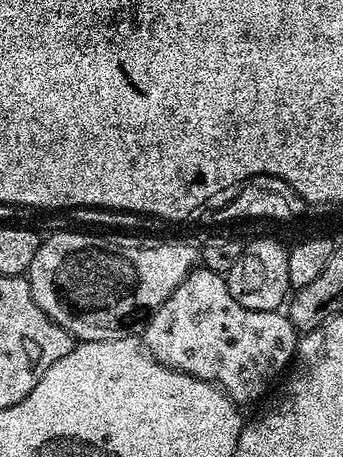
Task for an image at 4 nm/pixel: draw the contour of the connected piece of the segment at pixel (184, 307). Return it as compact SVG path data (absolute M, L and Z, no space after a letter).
M203 266L193 268L192 273L166 298L166 302L162 302L162 306L147 317L143 328L142 344L148 355L176 372L185 372L223 388L224 393L238 406L254 403L276 379L281 379L295 357L298 343L297 330L283 311L263 312L238 306L230 294L227 279L221 273Z

